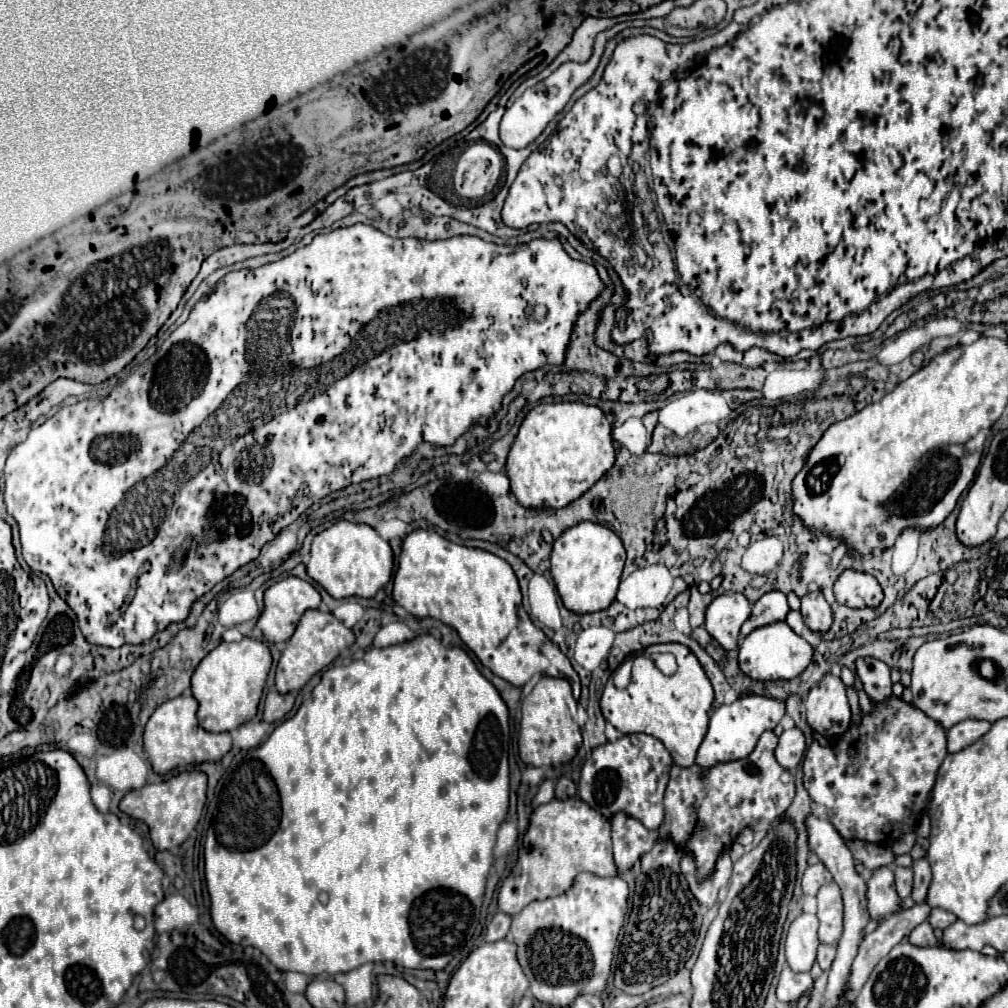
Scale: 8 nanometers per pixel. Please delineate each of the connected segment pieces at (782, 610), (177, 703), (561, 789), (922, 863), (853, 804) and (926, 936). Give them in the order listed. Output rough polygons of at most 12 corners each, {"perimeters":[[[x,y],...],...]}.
{"perimeters":[[[783,592],[763,594],[741,626],[751,630],[785,620],[789,604]],[[197,700],[163,702],[145,726],[157,774],[217,762],[229,732],[197,724]],[[559,776],[555,786],[557,798],[577,796],[577,786],[571,778]],[[927,858],[913,860],[913,900],[921,904],[931,882]],[[891,694],[803,784],[845,840],[915,830],[947,756],[939,722]],[[927,922],[915,926],[909,942],[915,946],[939,944]]]}

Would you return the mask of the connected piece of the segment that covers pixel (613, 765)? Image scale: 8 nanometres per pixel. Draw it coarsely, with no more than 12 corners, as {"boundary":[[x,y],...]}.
{"boundary":[[623,734],[585,760],[579,798],[649,830],[665,818],[671,754]]}

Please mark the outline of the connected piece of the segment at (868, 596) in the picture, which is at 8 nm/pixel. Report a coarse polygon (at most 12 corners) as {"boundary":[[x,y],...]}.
{"boundary":[[847,568],[833,592],[851,608],[877,606],[883,600],[871,574]]}

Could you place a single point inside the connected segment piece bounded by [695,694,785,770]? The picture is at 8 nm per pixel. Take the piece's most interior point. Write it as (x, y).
(734, 729)

